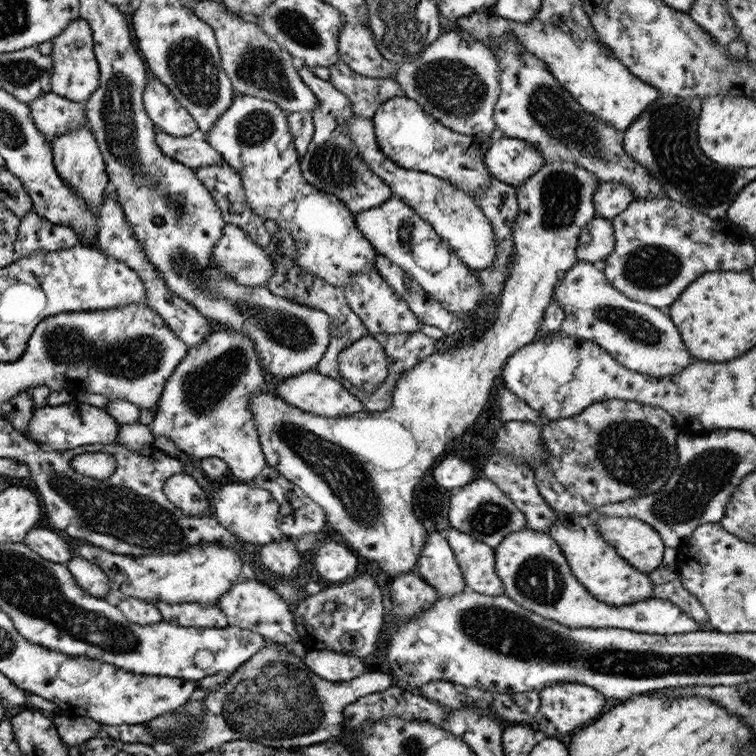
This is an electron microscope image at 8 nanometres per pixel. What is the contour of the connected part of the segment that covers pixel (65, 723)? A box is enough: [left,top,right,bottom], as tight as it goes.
[51,718,102,746]

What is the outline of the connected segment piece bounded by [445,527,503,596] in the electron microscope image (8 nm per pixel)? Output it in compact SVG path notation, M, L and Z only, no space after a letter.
M452 527L445 540L461 569L465 589L487 596L503 595L503 583L495 573L493 548Z

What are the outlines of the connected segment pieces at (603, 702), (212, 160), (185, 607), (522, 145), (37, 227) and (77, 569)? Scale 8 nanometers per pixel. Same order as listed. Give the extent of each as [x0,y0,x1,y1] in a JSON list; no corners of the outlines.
[[527,683,609,737],[155,130,224,169],[155,602,228,628],[483,136,544,187],[13,211,80,259],[64,556,110,598]]

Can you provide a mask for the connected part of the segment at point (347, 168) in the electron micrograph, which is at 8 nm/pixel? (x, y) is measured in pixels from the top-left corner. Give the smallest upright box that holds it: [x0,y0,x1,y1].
[293,58,392,215]

